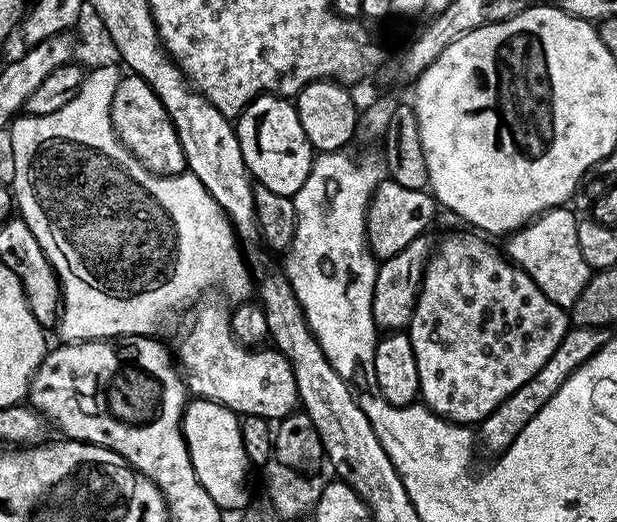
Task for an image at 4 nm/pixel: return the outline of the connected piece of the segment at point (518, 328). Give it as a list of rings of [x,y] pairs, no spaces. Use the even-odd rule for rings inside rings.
[[[467,232],[452,233],[433,248],[424,267],[420,294],[406,332],[418,363],[423,404],[448,421],[472,427],[489,417],[545,365],[546,359],[558,351],[558,343],[562,343],[568,333],[570,322],[566,310],[546,299],[538,283],[534,283],[519,265],[508,260],[497,246],[496,250],[488,242],[491,240]]]

